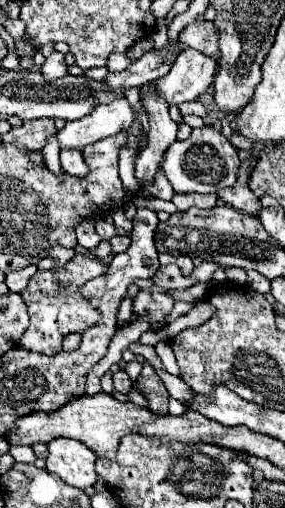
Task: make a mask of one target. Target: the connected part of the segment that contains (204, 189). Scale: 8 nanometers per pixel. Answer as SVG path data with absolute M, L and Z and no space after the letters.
M206 125L194 129L186 141L176 141L168 147L168 161L164 159L164 173L176 193L218 193L226 187L232 187L238 179L240 157L234 145L214 127Z

